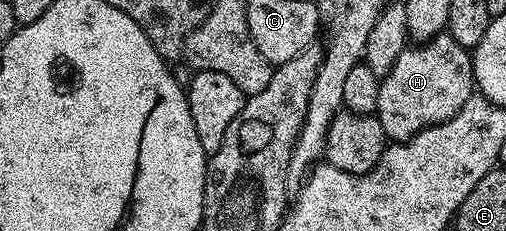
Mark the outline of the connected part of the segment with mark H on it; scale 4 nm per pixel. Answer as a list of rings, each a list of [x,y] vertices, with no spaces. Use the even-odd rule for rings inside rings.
[[[444,30],[431,40],[404,48],[401,58],[393,62],[393,70],[379,81],[374,115],[378,116],[388,141],[406,142],[421,130],[453,118],[475,91],[472,53]]]

